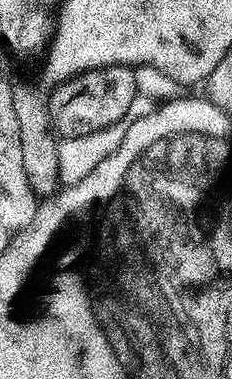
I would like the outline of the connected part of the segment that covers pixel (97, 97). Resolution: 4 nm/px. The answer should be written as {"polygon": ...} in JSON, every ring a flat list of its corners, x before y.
{"polygon":[[109,65,99,69,87,69,84,73,79,73,77,77,71,77,57,86,58,90,50,97,48,112,53,125,62,137,75,137,76,135,88,135,92,131,100,131,112,127,132,107,132,99,138,96,136,87,136,75,134,69,128,65]]}

